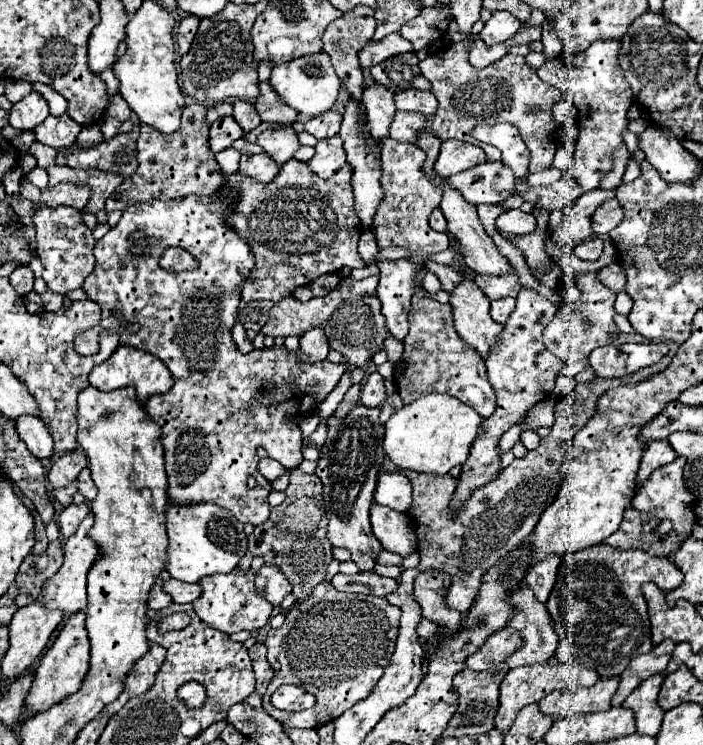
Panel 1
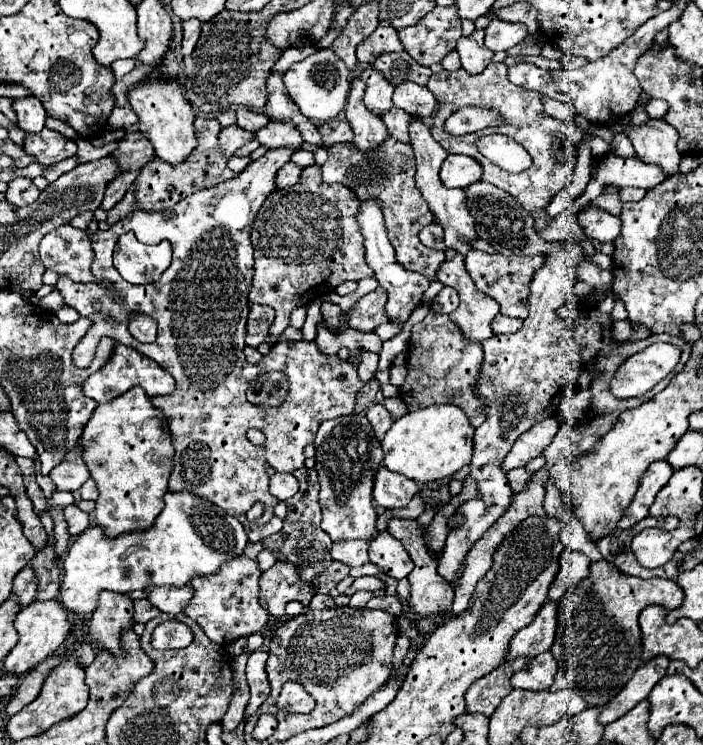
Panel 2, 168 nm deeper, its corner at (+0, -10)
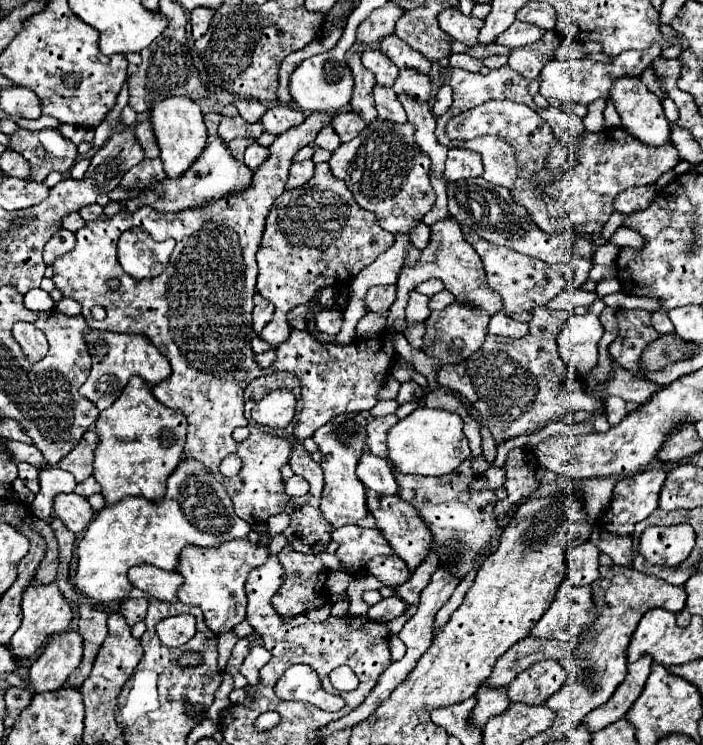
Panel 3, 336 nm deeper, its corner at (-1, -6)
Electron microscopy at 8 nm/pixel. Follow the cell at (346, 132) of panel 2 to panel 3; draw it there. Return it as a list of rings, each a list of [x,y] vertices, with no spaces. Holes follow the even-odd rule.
[[[341,112],[333,118],[331,126],[339,134],[341,142],[347,142],[347,140],[353,140],[365,128],[365,122],[355,112]]]

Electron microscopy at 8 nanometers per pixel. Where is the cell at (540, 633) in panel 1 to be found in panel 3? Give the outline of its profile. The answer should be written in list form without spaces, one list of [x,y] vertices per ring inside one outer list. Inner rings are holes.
[[[541,660],[521,672],[509,684],[509,698],[523,704],[545,704],[545,700],[565,682],[565,668],[555,660]]]

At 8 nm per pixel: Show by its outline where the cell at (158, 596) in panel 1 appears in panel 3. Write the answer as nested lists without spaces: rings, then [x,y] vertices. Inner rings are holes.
[[[127,598],[127,600],[123,600],[123,602],[121,602],[119,612],[125,616],[127,624],[129,624],[129,626],[133,626],[135,622],[145,620],[147,606],[149,606],[149,602],[147,602],[145,598]]]

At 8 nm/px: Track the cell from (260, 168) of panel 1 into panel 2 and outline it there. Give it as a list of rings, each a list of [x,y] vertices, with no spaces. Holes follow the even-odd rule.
[[[286,162],[286,166],[282,166],[282,170],[278,170],[276,174],[276,188],[288,188],[294,186],[300,178],[300,168],[294,166],[292,162]]]

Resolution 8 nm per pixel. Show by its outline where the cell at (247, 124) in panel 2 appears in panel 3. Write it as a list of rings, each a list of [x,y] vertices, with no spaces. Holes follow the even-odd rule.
[[[237,98],[233,102],[239,110],[239,116],[245,120],[245,122],[259,122],[261,116],[267,112],[267,106],[261,104],[259,100],[253,100],[253,98]]]

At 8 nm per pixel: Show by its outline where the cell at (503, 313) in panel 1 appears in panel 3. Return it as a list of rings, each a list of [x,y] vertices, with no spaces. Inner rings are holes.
[[[497,312],[491,320],[489,320],[489,334],[497,334],[497,336],[507,336],[507,338],[523,338],[529,330],[529,324],[525,322],[517,322],[509,316],[505,316],[503,312]]]

